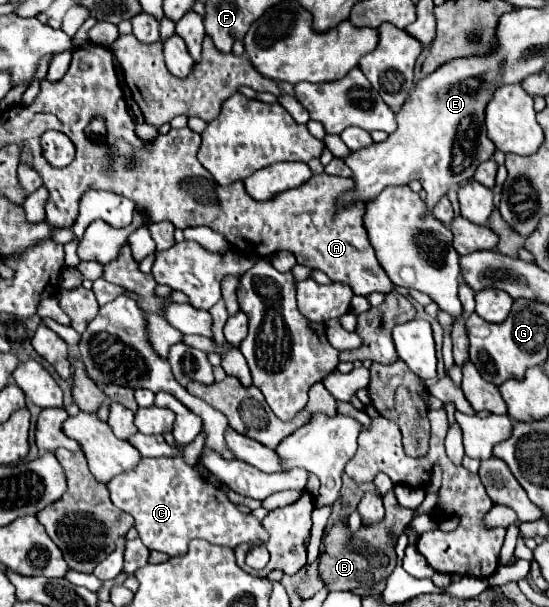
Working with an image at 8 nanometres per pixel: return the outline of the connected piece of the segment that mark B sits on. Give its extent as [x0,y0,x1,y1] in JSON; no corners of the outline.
[318,491,414,591]

